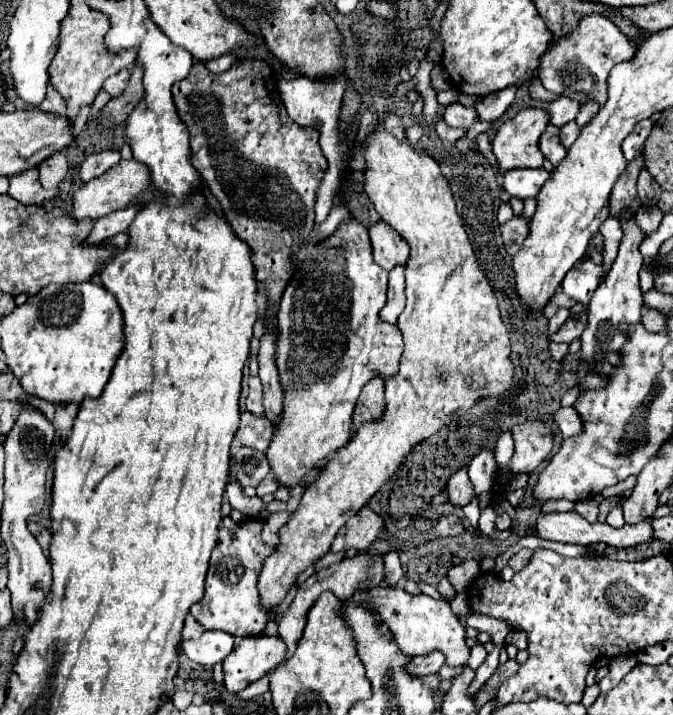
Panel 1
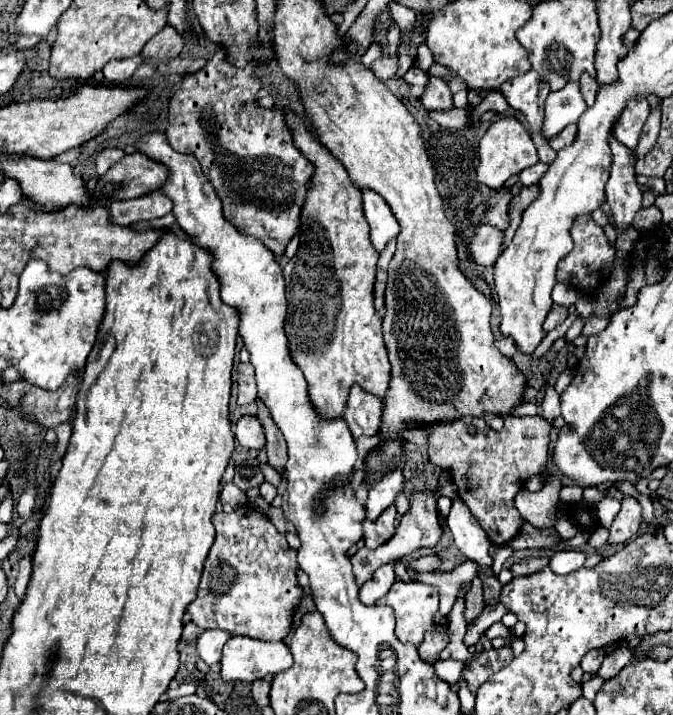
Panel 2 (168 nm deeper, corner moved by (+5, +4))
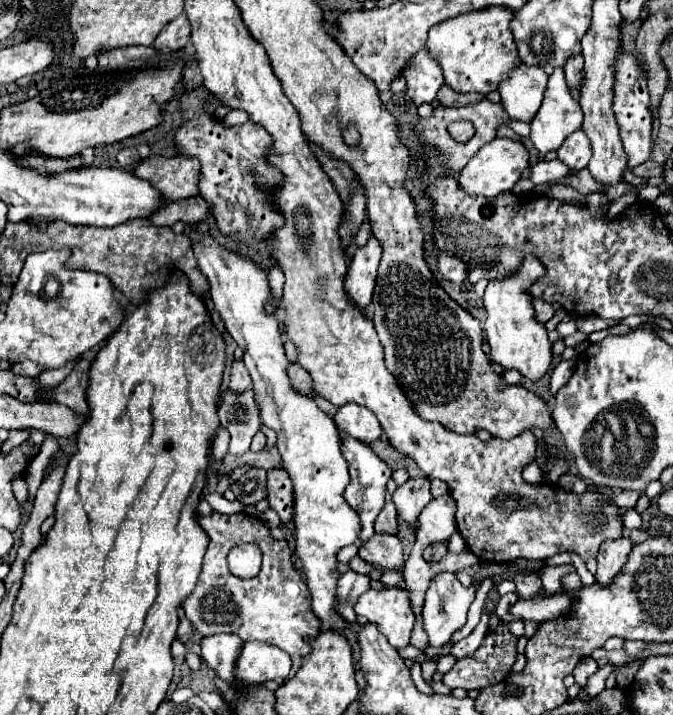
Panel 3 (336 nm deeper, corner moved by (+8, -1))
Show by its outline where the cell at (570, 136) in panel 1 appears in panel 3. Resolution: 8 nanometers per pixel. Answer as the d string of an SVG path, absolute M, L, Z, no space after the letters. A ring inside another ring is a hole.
M582 130L572 132L572 134L564 140L564 144L558 148L558 158L560 158L568 168L574 168L574 170L586 168L588 162L590 162L590 156L592 156L590 140L588 140L588 136L584 136Z

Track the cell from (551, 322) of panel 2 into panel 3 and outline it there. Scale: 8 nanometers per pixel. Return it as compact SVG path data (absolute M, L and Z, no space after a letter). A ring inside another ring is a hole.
M534 300L534 310L536 310L536 320L542 324L546 324L554 316L552 304L548 304L544 300Z

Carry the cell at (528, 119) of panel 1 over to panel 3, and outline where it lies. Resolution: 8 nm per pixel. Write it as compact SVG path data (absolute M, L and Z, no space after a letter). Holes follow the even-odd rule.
M496 138L488 144L484 144L484 148L480 148L478 154L462 168L458 182L464 188L464 192L468 192L468 194L480 194L480 196L494 198L500 192L512 190L512 186L520 180L520 176L528 168L528 164L530 164L530 154L524 144L510 140L510 138Z

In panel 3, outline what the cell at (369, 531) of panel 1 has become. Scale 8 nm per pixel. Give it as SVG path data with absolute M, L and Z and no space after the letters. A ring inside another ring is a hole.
M374 534L366 540L358 552L366 562L372 562L378 570L402 570L404 568L404 554L402 544L396 534Z

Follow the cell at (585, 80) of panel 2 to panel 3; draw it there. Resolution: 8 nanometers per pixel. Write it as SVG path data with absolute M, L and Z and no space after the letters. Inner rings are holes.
M574 56L566 62L564 72L566 72L566 82L570 88L578 88L580 80L582 80L582 68L584 68L584 58L582 56Z

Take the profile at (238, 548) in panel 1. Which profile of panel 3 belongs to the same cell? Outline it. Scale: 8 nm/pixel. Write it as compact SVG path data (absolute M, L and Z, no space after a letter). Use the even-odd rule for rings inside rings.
M238 512L238 514L218 514L200 516L200 526L210 536L210 546L204 556L202 574L194 592L184 600L182 608L186 618L202 636L212 634L236 634L244 642L264 642L278 646L290 656L304 656L310 652L310 646L304 642L306 636L316 636L320 630L320 620L312 612L308 588L300 572L292 564L292 552L288 542L274 540L270 528L256 516ZM252 542L262 552L262 568L254 578L238 578L228 568L228 552L234 546Z

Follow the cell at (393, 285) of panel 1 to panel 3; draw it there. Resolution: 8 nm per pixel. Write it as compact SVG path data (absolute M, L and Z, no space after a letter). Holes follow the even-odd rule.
M370 238L366 246L358 248L352 256L348 274L346 274L346 292L348 296L366 310L372 304L372 292L376 286L376 272L380 264L382 248L376 238Z

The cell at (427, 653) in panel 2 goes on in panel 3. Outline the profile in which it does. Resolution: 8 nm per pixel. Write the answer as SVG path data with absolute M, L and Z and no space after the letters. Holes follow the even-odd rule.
M442 572L442 574L436 574L430 582L430 588L426 592L426 602L424 602L424 608L422 608L422 622L424 622L424 632L428 634L428 642L430 646L434 648L440 648L444 646L446 642L450 642L452 634L462 628L466 624L466 612L468 612L468 606L472 604L474 600L474 594L476 590L474 588L464 588L460 584L460 580L456 578L456 574L450 574L450 572Z

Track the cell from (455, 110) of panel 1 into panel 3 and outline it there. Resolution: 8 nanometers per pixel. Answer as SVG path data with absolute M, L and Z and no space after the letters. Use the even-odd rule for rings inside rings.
M420 50L404 68L404 78L408 82L406 94L414 100L416 106L424 102L434 102L440 86L444 84L444 76L440 66L428 56L428 50Z

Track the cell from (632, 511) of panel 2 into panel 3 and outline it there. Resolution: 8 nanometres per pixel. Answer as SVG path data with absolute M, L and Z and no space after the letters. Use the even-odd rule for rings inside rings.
M620 536L616 540L606 540L600 546L600 552L596 556L598 560L598 572L596 572L596 582L608 584L616 572L624 566L628 552L632 550L632 542L628 536Z

